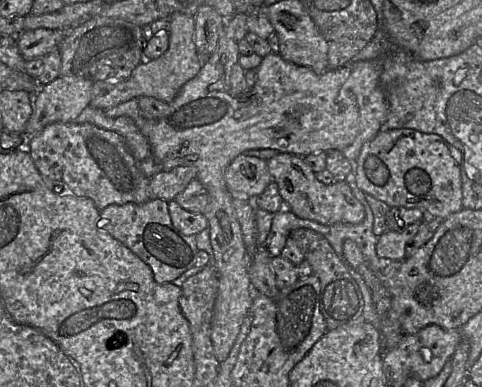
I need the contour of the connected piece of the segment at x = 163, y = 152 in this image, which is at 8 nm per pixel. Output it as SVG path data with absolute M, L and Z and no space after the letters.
M224 18L224 33L219 39L216 50L207 60L203 60L199 73L185 83L169 103L166 115L159 119L146 119L140 113L138 98L104 110L108 117L126 116L134 121L139 131L148 140L160 171L169 171L178 166L195 167L196 179L208 192L209 203L203 214L208 221L214 268L219 283L211 320L210 338L215 358L219 363L228 357L244 318L249 315L254 297L248 275L249 255L233 208L233 195L224 180L228 165L238 155L255 149L273 149L300 157L338 150L355 164L363 145L380 131L389 111L386 93L380 81L382 59L349 62L342 67L316 74L309 67L296 65L284 60L280 53L271 52L262 58L262 62L256 69L257 81L253 89L240 97L233 97L230 94L231 70L238 62L240 53L238 43L225 35L227 20Z

